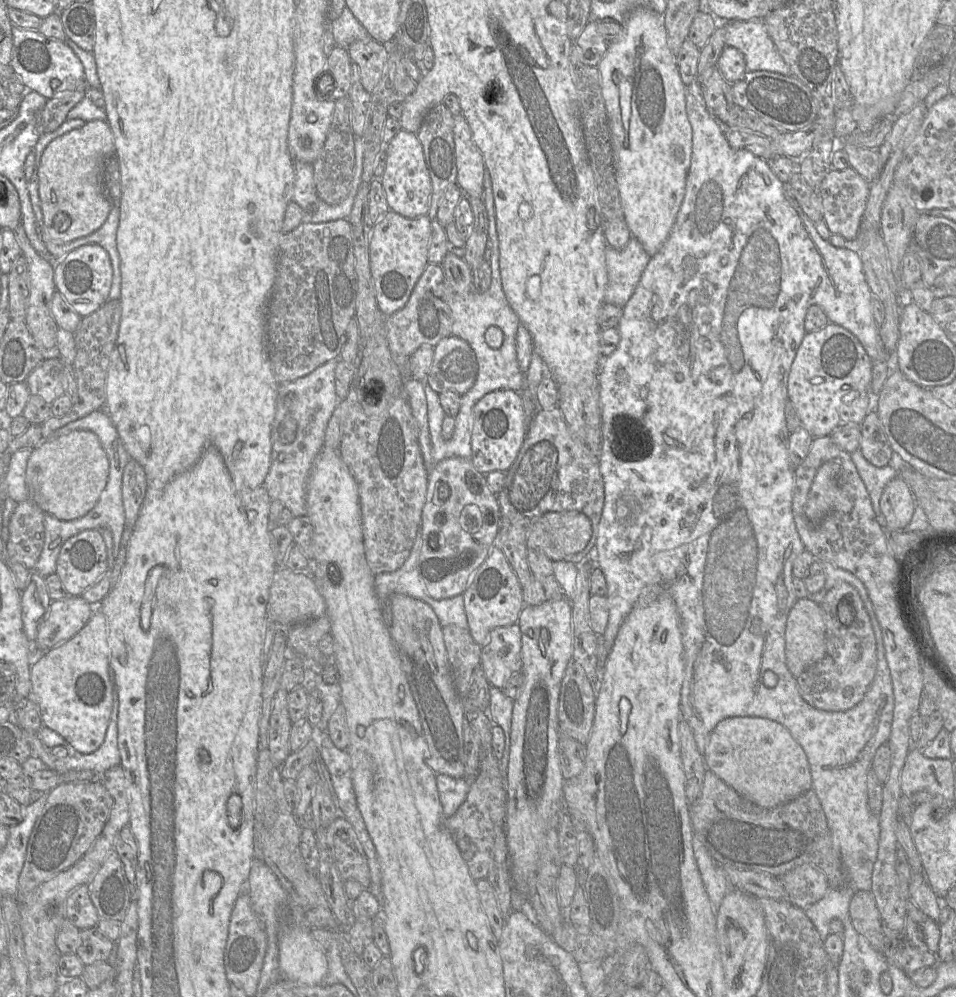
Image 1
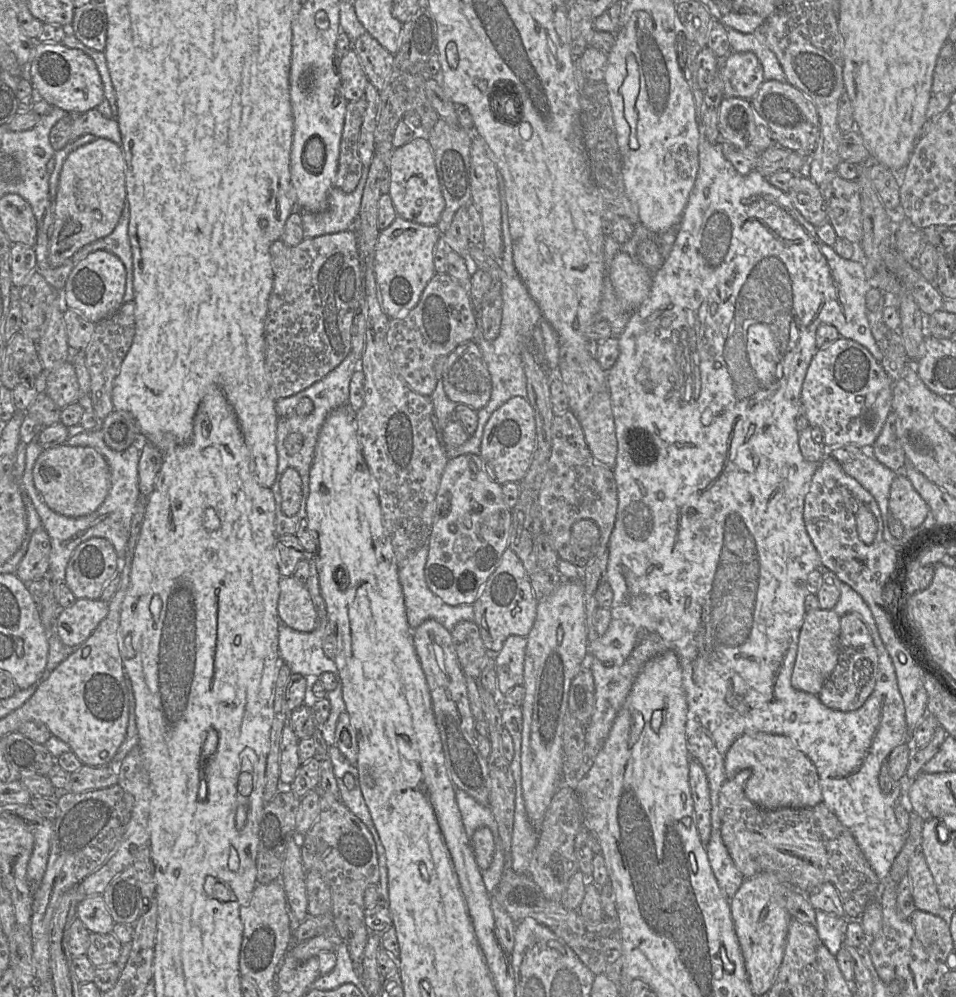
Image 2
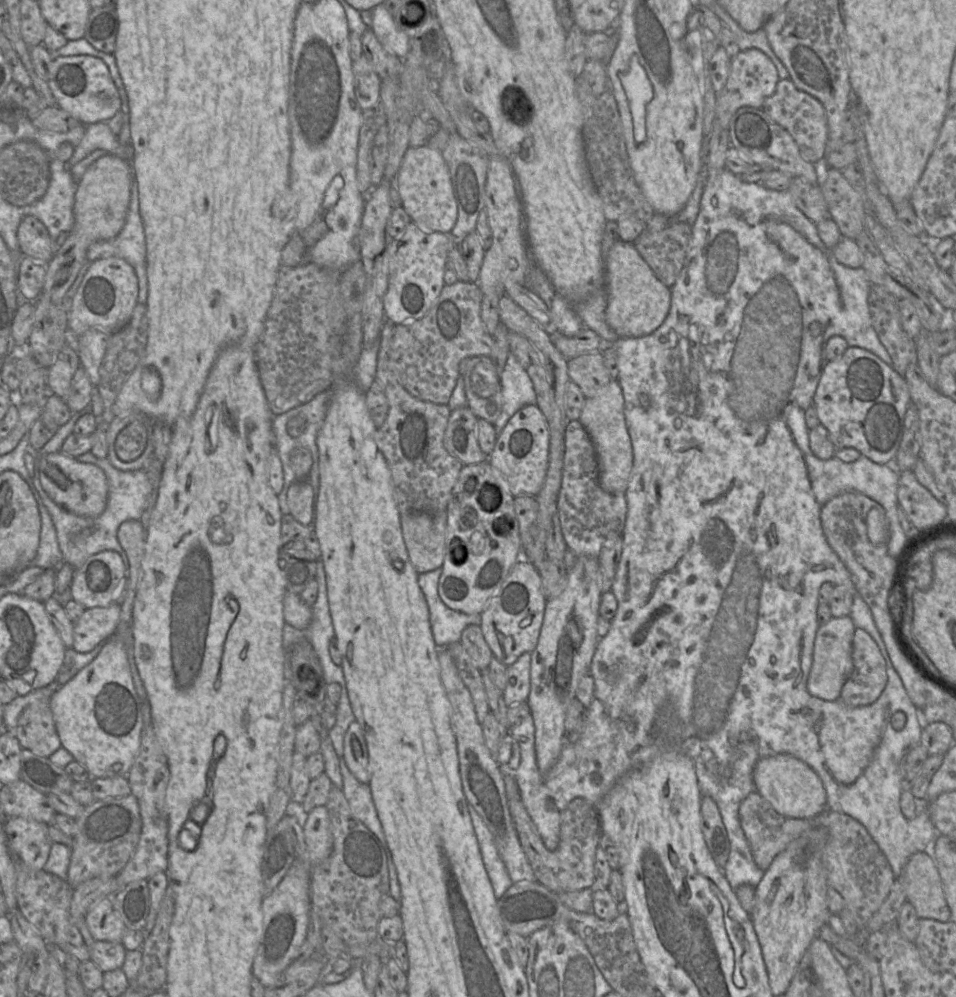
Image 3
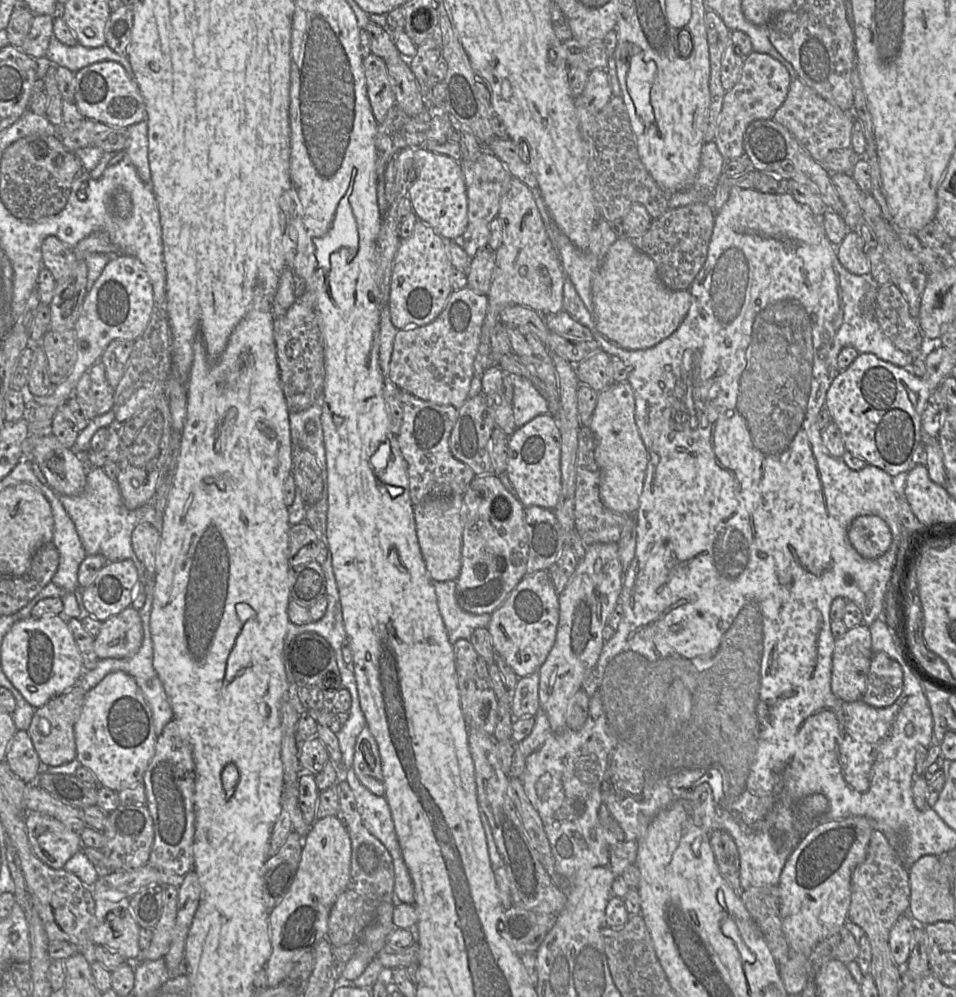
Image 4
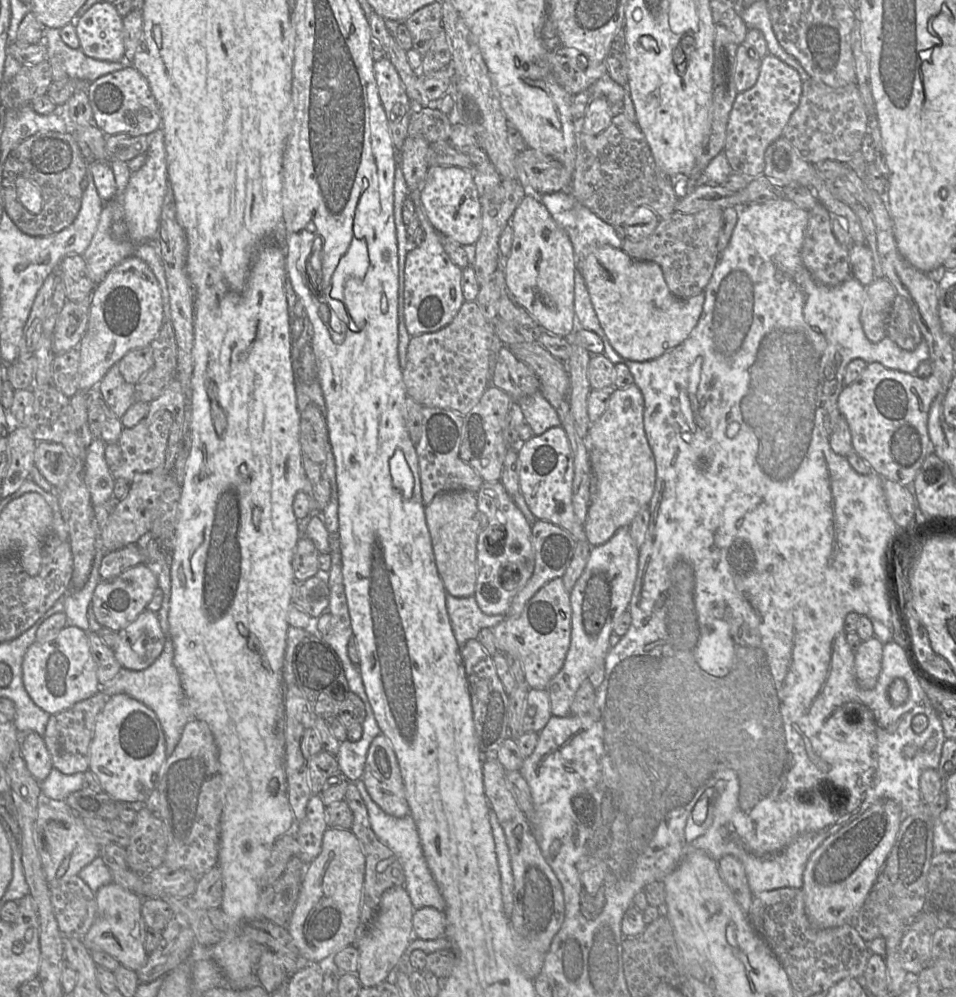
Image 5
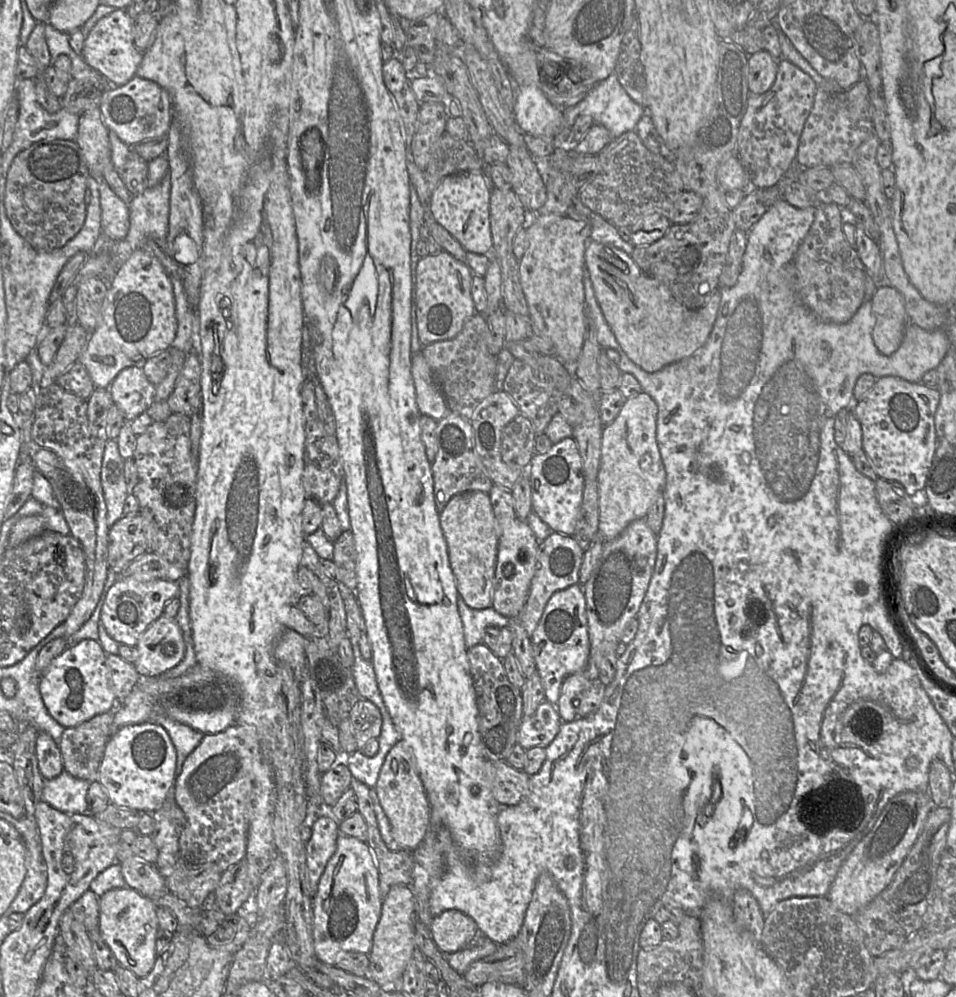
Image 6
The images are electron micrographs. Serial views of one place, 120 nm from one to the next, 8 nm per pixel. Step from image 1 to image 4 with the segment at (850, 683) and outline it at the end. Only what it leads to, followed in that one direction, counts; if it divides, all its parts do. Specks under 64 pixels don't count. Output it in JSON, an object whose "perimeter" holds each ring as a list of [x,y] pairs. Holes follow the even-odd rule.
{"perimeter":[[[874,653],[867,676],[867,688],[861,700],[876,708],[889,707],[901,696],[903,682],[904,676],[901,666],[885,653]]]}

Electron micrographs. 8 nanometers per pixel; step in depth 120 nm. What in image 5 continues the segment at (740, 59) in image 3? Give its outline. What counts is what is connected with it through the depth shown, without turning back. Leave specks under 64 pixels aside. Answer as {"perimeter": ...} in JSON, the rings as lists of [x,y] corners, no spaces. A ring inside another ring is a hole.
{"perimeter":[[[774,56],[762,58],[755,85],[737,94],[727,123],[723,153],[734,173],[748,179],[763,175],[765,151],[783,136],[784,127],[799,105],[802,85],[803,81],[795,69]]]}

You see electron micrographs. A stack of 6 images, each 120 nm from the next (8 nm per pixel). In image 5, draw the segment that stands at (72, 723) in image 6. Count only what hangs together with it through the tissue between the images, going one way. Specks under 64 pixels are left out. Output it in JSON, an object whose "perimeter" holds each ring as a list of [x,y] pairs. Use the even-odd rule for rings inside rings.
{"perimeter":[[[66,625],[52,641],[35,641],[23,657],[22,678],[31,699],[49,715],[67,710],[77,702],[97,694],[100,683],[86,632]]]}

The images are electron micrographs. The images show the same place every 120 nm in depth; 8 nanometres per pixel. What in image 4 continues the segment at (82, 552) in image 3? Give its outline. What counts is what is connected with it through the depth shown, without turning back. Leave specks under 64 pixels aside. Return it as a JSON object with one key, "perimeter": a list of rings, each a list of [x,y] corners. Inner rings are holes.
{"perimeter":[[[91,466],[86,468],[87,482],[84,490],[77,496],[57,494],[67,514],[73,521],[82,545],[88,556],[102,555],[109,562],[130,559],[137,568],[139,584],[145,594],[145,603],[139,610],[143,629],[150,629],[149,611],[152,609],[155,573],[148,574],[143,563],[137,558],[131,542],[131,535],[135,527],[144,522],[150,521],[159,531],[161,518],[154,517],[153,501],[143,506],[130,510],[122,500],[118,482],[112,480],[102,467]]]}

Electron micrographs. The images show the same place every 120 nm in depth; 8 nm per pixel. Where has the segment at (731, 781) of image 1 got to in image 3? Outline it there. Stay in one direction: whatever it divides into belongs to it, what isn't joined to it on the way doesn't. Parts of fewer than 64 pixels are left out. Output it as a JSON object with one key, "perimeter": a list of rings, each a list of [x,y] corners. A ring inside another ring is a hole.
{"perimeter":[[[790,754],[761,758],[753,770],[756,791],[780,814],[795,819],[812,819],[827,809],[827,797],[817,773],[802,760]]]}

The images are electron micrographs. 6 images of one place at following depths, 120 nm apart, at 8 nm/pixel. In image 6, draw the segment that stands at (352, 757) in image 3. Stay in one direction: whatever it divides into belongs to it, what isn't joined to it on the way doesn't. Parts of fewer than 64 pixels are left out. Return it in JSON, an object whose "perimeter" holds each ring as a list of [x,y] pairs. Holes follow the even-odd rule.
{"perimeter":[[[399,741],[387,753],[374,790],[388,818],[393,839],[403,850],[413,852],[429,827],[430,806],[414,755],[404,742]]]}

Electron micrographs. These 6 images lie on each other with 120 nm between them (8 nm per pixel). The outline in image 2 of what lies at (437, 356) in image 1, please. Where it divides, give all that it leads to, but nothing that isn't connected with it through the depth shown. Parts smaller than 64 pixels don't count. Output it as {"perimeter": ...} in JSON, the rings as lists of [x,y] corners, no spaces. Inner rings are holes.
{"perimeter":[[[470,341],[459,345],[445,357],[441,381],[447,397],[479,411],[490,400],[491,377],[477,345]]]}

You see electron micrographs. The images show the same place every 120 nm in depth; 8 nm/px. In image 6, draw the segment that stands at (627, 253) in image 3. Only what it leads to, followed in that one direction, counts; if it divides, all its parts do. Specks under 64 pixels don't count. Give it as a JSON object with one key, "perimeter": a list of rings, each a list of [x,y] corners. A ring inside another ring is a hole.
{"perimeter":[[[589,241],[585,249],[589,272],[602,313],[626,355],[646,372],[657,372],[696,353],[707,341],[717,318],[720,293],[715,292],[701,308],[689,309],[680,303],[659,280],[644,273],[630,255],[612,246]]]}

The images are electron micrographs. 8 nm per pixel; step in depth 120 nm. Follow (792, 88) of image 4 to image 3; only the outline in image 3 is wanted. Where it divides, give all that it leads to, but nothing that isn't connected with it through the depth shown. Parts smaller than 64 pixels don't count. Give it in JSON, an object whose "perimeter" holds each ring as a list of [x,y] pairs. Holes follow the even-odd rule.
{"perimeter":[[[780,79],[775,92],[765,100],[762,109],[792,136],[807,161],[825,162],[828,122],[825,108],[818,99],[799,90],[791,80]]]}

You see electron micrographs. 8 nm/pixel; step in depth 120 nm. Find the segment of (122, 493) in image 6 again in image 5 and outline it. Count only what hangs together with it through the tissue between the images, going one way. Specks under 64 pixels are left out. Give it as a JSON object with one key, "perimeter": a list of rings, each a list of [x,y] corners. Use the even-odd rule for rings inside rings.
{"perimeter":[[[94,439],[87,449],[84,463],[84,482],[94,506],[105,506],[109,514],[117,501],[114,497],[115,478],[105,459],[106,442]]]}

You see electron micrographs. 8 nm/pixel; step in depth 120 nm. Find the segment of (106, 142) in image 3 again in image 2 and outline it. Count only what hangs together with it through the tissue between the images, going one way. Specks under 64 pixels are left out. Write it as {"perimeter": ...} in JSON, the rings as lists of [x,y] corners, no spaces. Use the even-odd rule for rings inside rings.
{"perimeter":[[[97,109],[73,115],[72,141],[86,134],[109,139],[122,147],[117,120],[104,117]]]}

